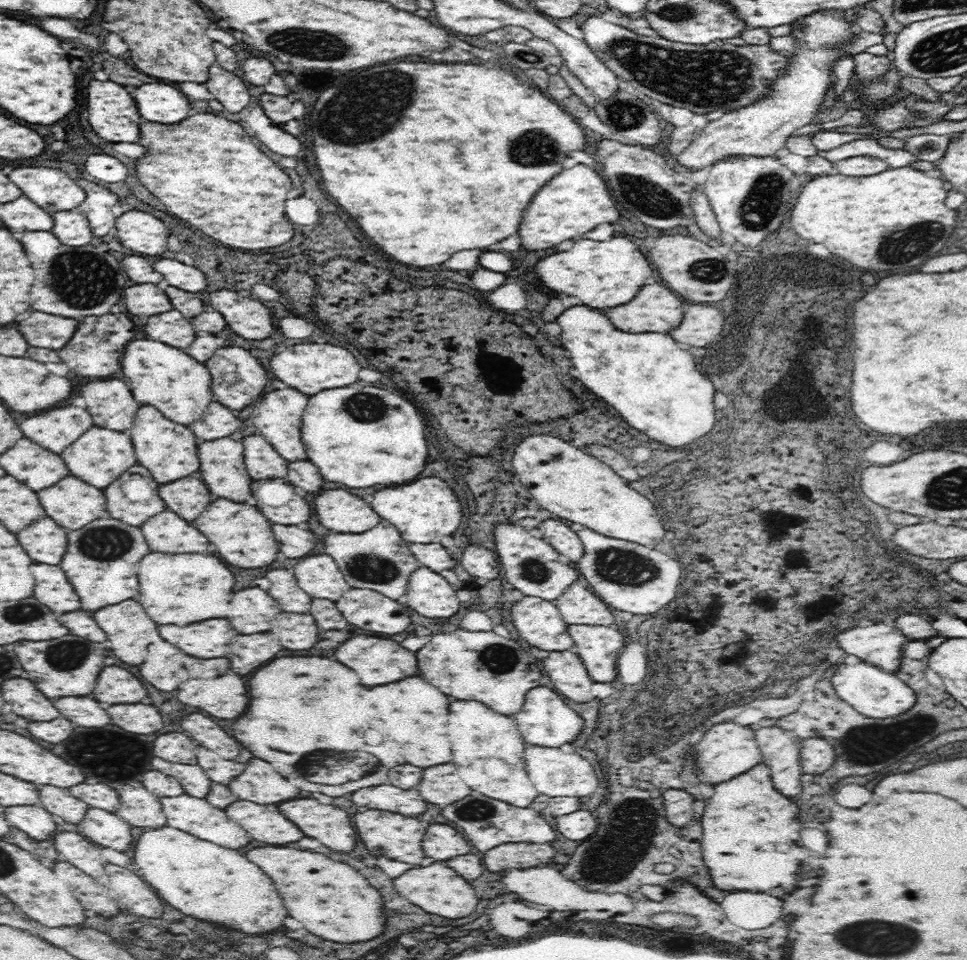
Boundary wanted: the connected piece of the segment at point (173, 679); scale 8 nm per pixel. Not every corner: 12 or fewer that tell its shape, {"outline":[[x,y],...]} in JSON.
{"outline":[[162,638],[146,648],[140,666],[162,692],[188,680],[186,654]]}

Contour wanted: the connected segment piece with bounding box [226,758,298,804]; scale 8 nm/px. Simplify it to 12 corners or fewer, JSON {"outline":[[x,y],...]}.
{"outline":[[260,758],[226,786],[240,800],[276,804],[298,788]]}

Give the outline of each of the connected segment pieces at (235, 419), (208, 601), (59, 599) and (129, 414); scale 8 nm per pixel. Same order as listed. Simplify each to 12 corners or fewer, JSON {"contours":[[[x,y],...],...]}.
{"contours":[[[212,402],[190,430],[202,442],[228,438],[242,416]],[[150,552],[138,600],[156,624],[232,614],[218,554]],[[32,564],[34,598],[52,612],[80,608],[60,566]],[[126,380],[82,386],[94,426],[128,432],[140,404]]]}

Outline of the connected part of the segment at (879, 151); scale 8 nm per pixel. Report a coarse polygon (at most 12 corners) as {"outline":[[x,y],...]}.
{"outline":[[854,140],[818,156],[838,164],[850,156],[876,156],[890,168],[912,166],[920,158],[888,150],[876,140]]}

